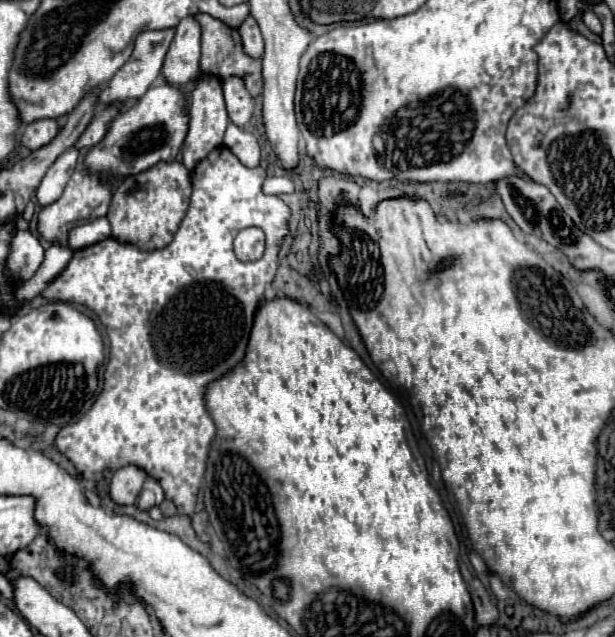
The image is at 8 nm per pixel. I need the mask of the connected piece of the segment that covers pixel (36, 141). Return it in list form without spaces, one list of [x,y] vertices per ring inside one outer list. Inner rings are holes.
[[[37,120],[27,126],[23,126],[21,132],[21,144],[29,150],[37,150],[45,144],[49,144],[57,136],[57,122],[55,120]]]

